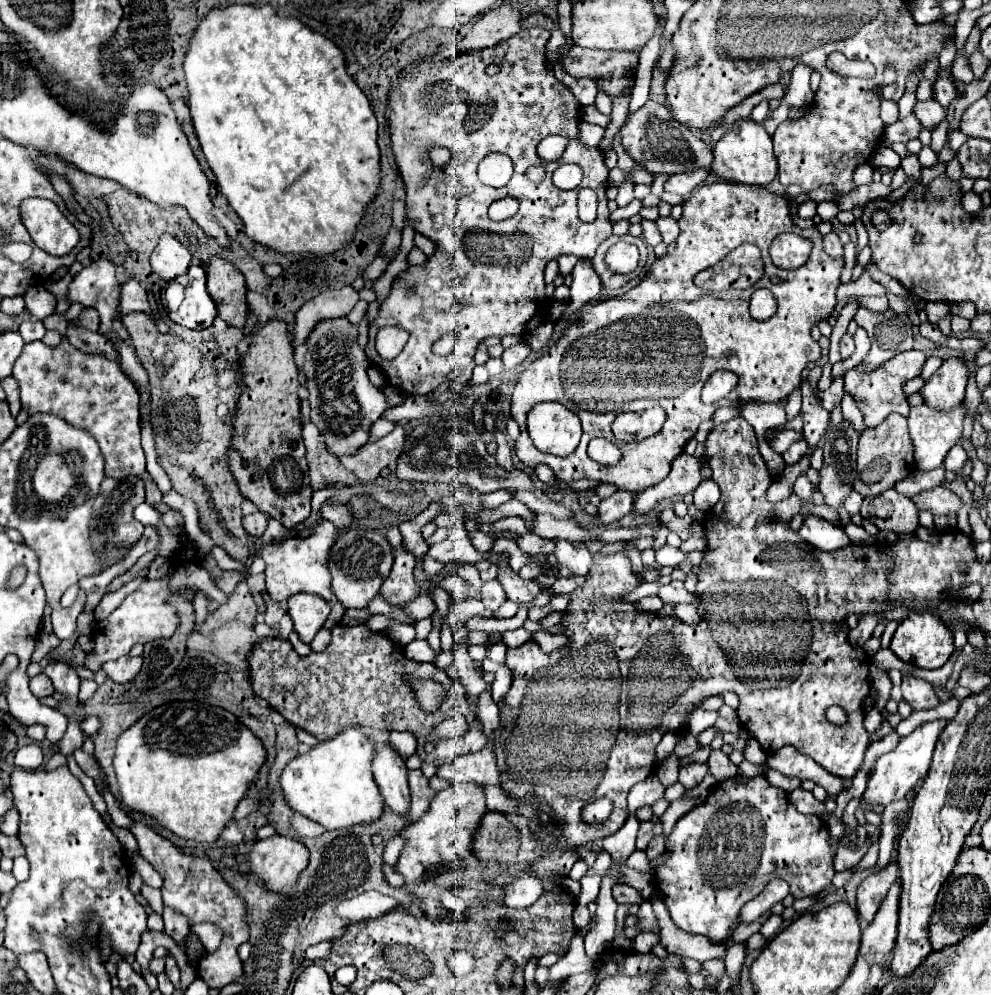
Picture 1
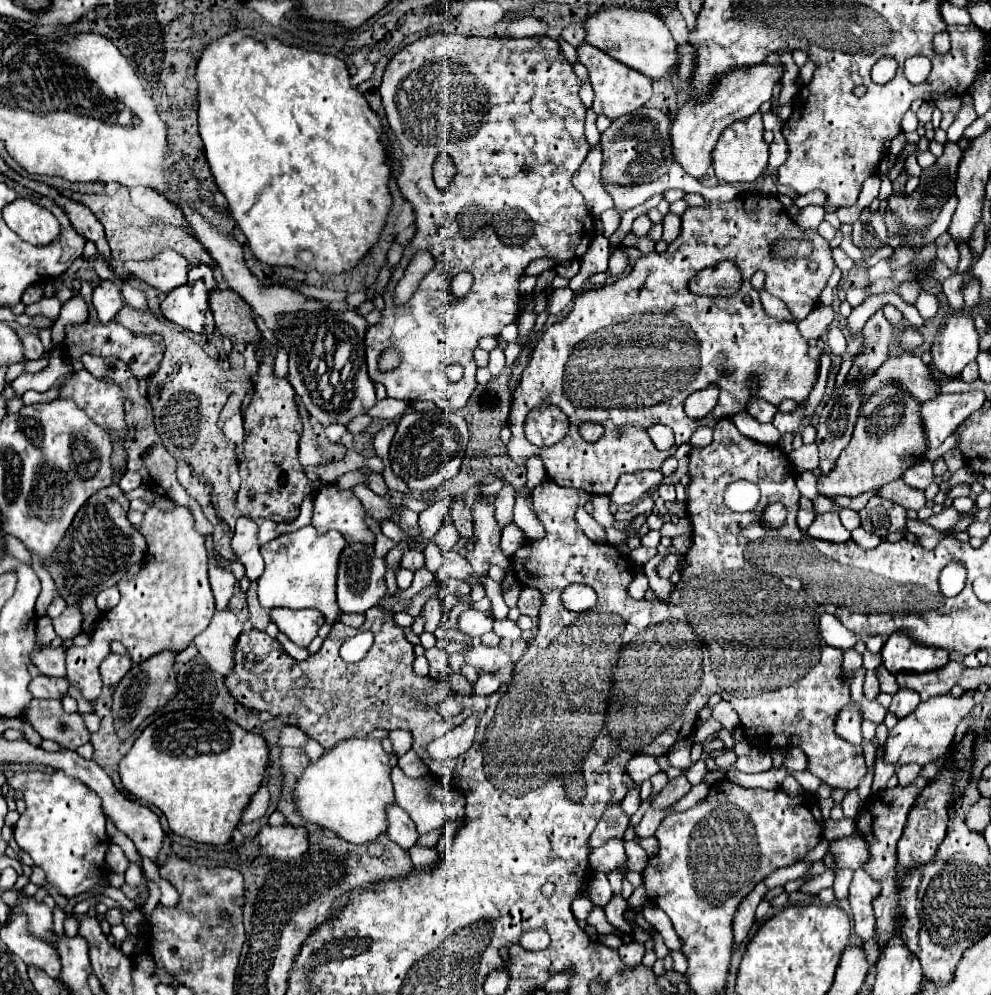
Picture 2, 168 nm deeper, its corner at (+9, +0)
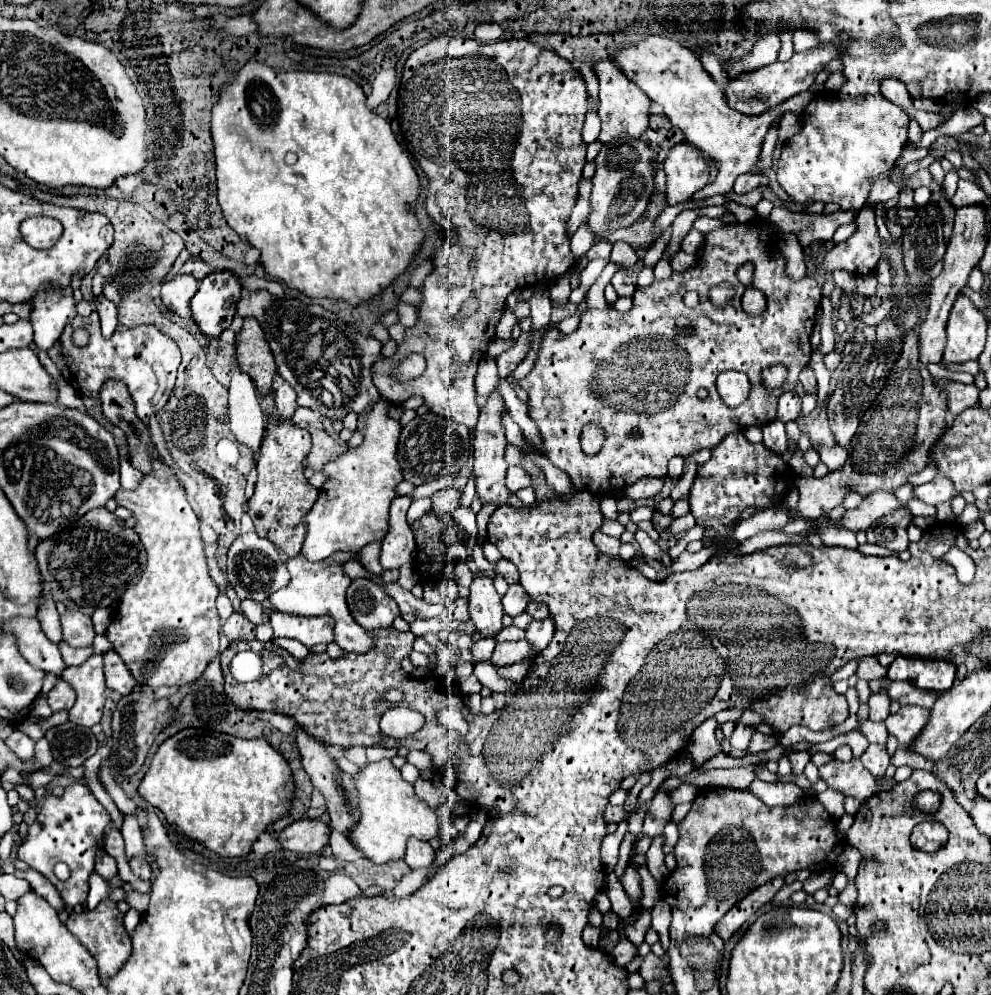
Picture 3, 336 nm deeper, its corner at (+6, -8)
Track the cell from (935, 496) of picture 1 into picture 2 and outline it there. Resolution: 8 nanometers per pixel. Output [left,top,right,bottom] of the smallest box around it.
[877,480,925,510]

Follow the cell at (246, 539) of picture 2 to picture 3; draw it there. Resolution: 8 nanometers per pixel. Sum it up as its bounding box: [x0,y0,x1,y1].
[226,530,290,604]

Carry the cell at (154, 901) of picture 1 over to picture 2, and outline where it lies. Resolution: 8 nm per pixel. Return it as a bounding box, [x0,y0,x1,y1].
[125,862,143,886]

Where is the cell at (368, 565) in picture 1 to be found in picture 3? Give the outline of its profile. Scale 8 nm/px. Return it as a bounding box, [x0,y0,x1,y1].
[346,578,400,630]

